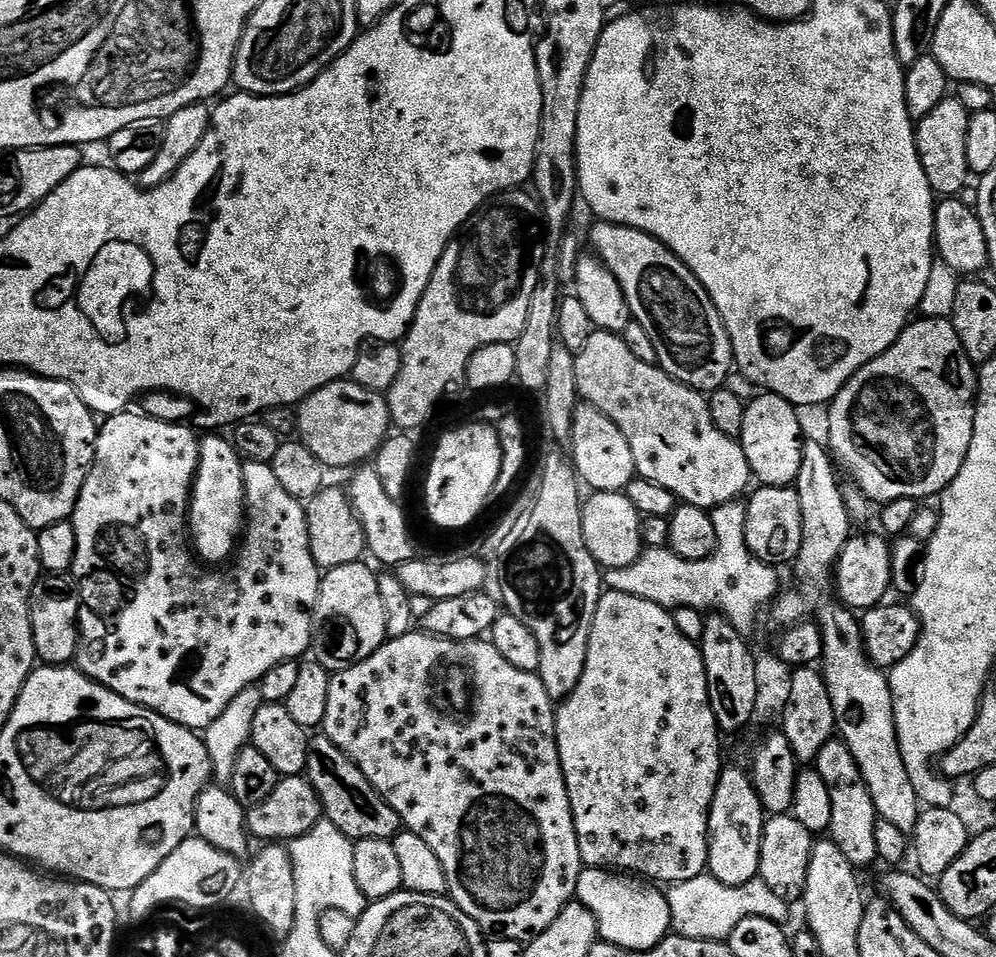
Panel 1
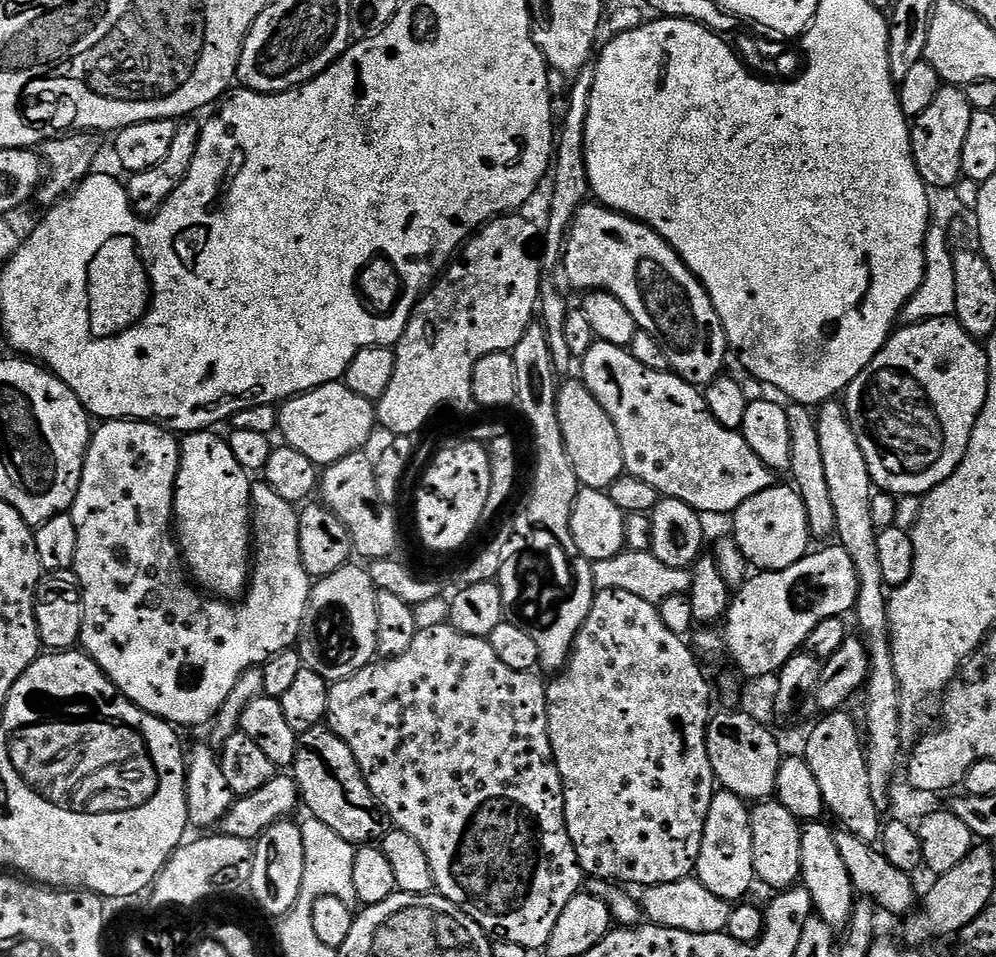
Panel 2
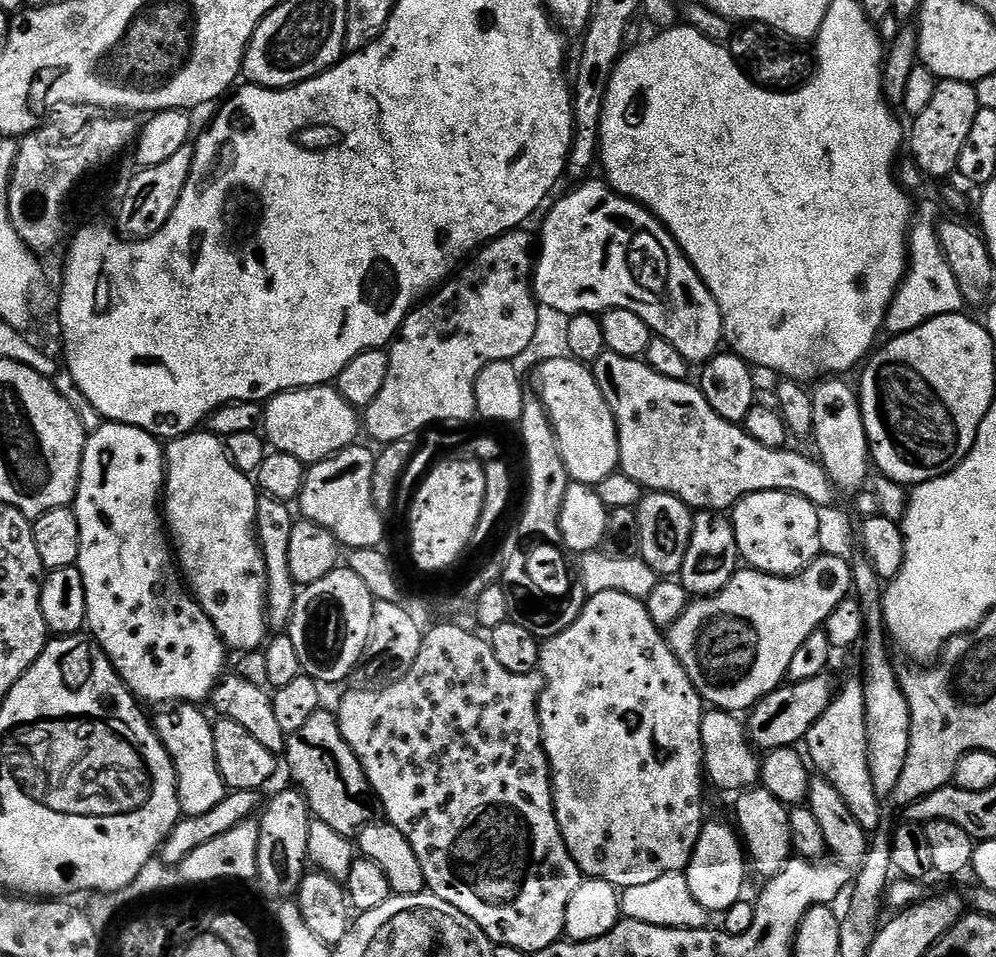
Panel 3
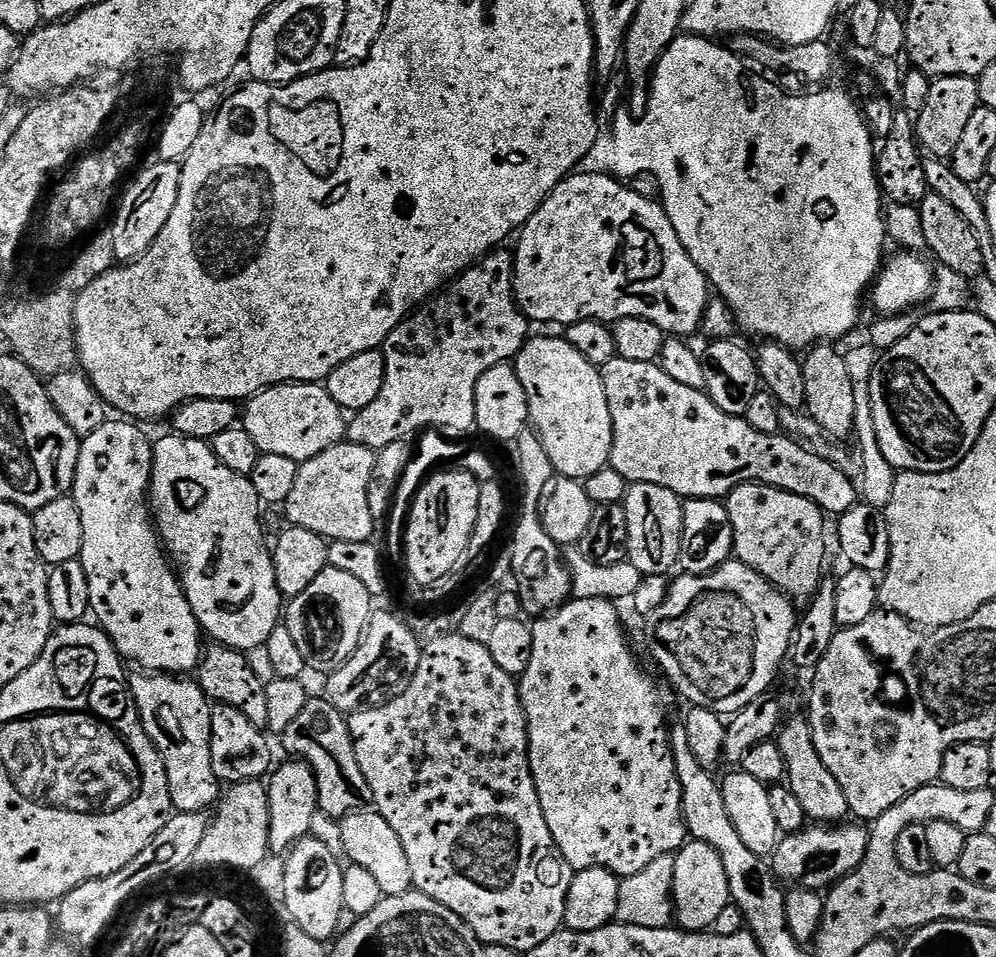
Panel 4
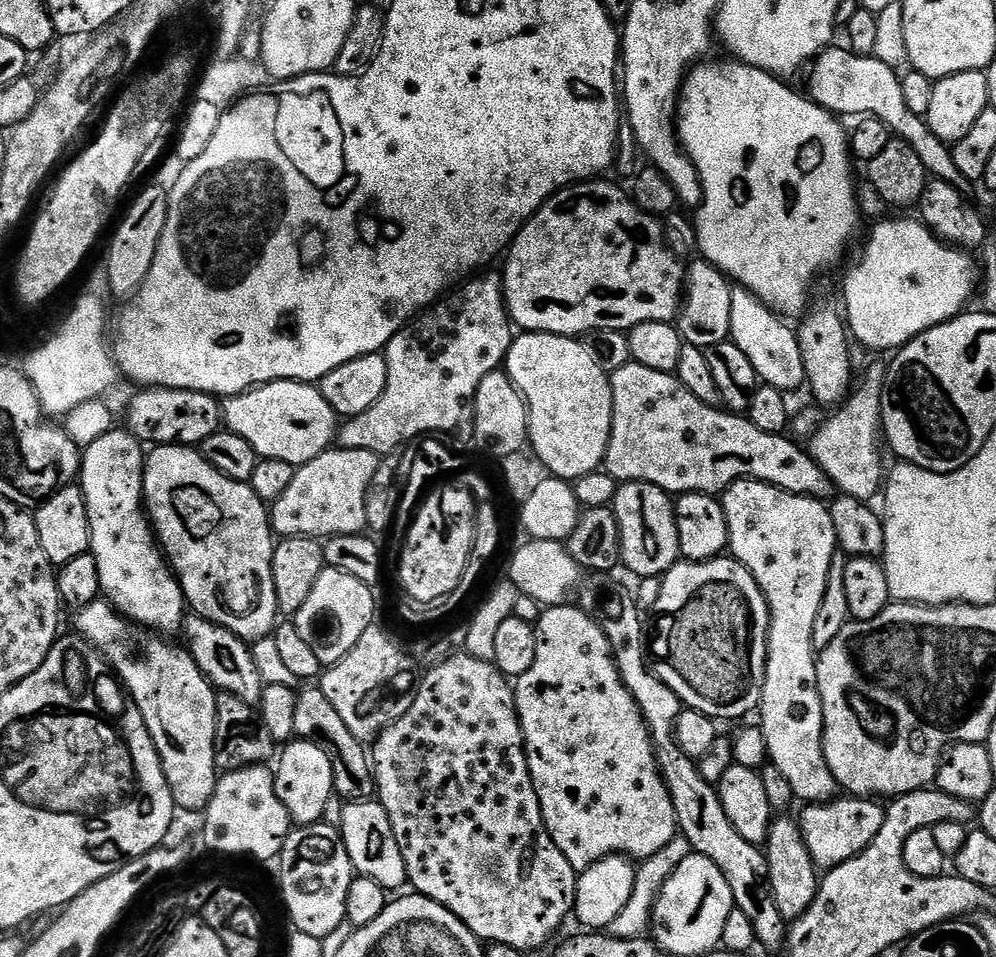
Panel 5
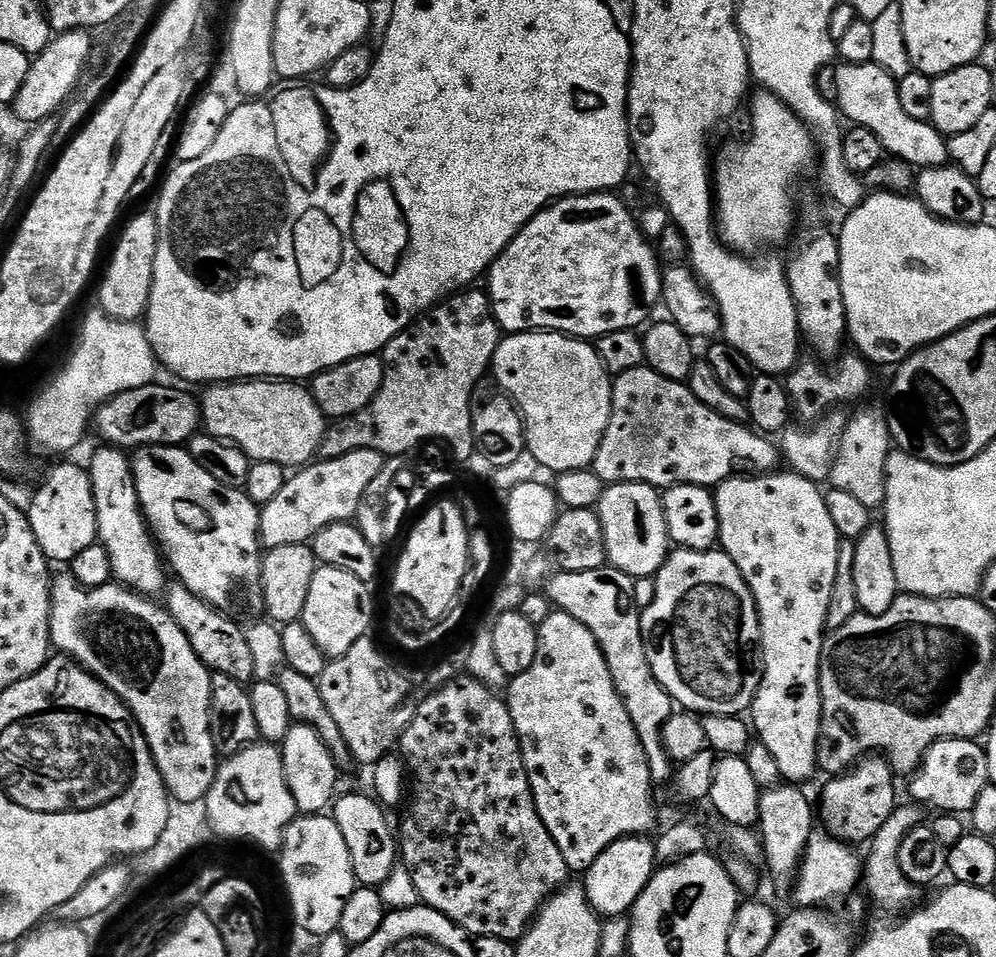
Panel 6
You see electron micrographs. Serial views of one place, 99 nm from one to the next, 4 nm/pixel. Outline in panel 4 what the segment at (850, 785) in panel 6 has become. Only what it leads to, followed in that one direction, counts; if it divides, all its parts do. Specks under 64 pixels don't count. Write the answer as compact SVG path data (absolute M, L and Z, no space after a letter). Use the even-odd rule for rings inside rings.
M841 822L835 826L806 826L801 832L785 835L771 857L772 869L781 878L804 876L803 887L809 890L831 889L844 877L849 876L866 858L869 829L856 822L848 823Z

